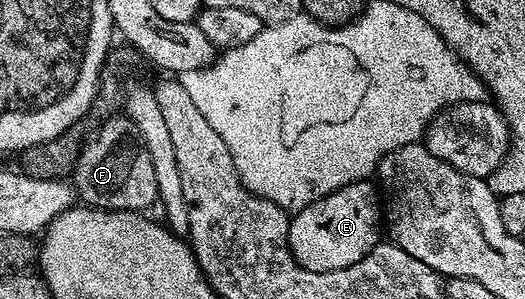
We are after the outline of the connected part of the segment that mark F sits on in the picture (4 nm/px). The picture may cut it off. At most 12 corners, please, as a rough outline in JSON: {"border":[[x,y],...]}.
{"border":[[109,117],[71,174],[86,206],[156,206],[155,171],[135,123]]}

